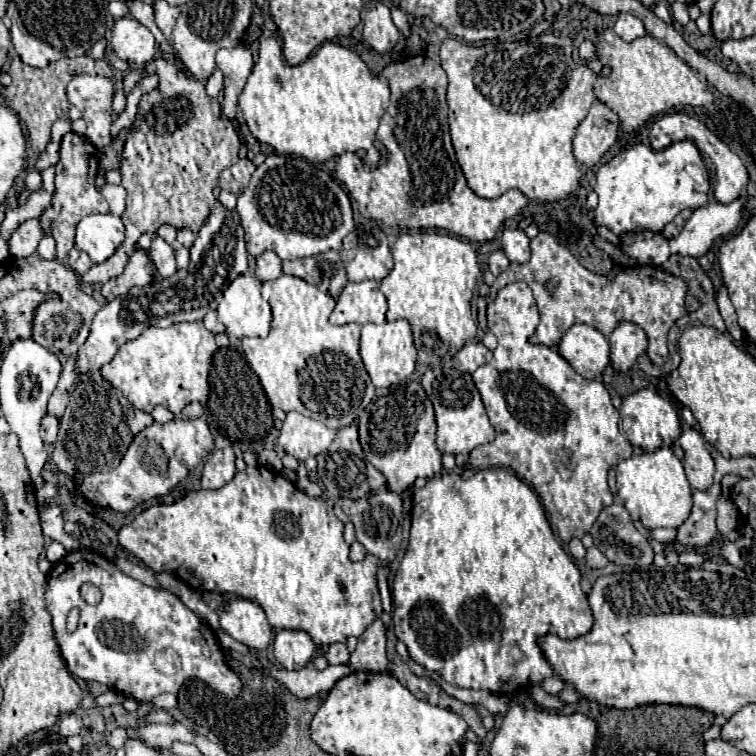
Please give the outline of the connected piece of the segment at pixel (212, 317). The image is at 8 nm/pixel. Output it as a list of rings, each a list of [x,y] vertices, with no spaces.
[[[210,312],[204,316],[204,326],[212,332],[212,334],[226,334],[224,324],[220,324],[217,318],[217,312]]]

